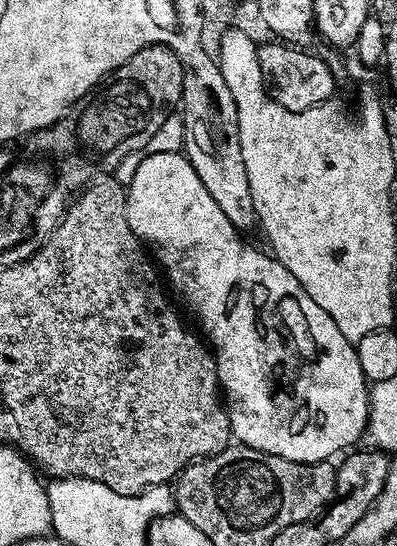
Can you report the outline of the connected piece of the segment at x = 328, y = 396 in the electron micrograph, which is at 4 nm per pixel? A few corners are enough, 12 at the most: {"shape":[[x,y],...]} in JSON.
{"shape":[[181,152],[127,222],[201,323],[236,443],[364,437],[354,341]]}

